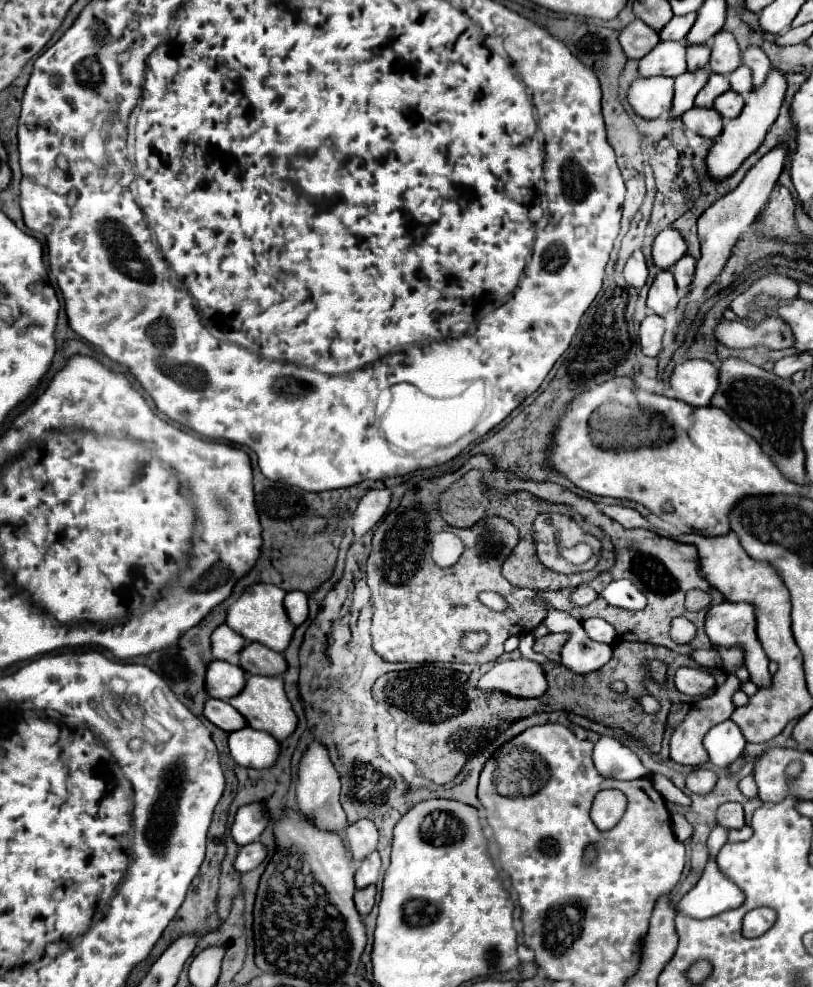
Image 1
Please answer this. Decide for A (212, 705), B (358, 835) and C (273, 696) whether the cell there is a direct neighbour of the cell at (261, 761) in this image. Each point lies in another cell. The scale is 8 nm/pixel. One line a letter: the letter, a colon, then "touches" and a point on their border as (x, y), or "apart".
A: touches (238, 730)
B: apart
C: touches (264, 731)

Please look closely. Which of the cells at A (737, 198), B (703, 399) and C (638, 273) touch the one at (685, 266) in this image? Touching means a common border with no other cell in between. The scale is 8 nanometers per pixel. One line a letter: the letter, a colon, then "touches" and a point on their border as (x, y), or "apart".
A: touches (693, 276)
B: apart
C: apart

